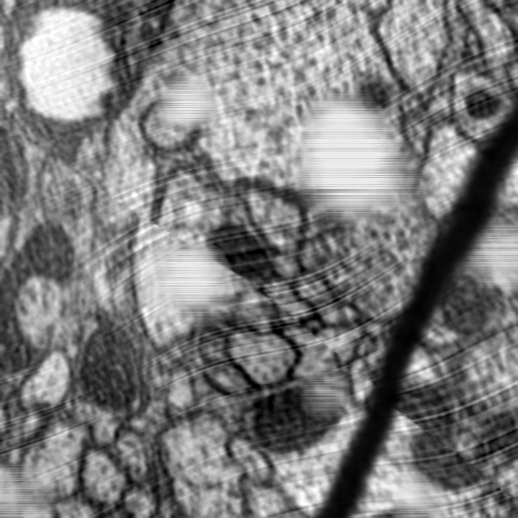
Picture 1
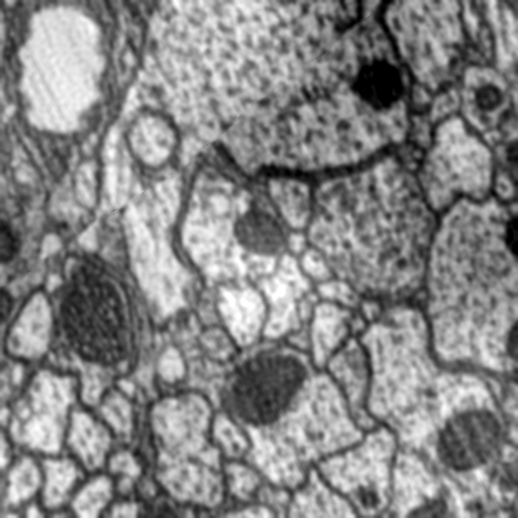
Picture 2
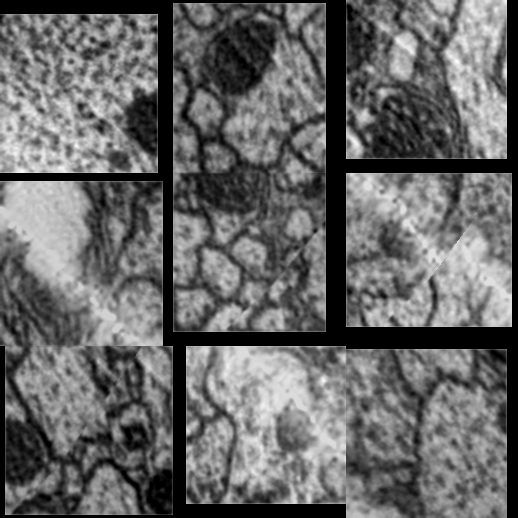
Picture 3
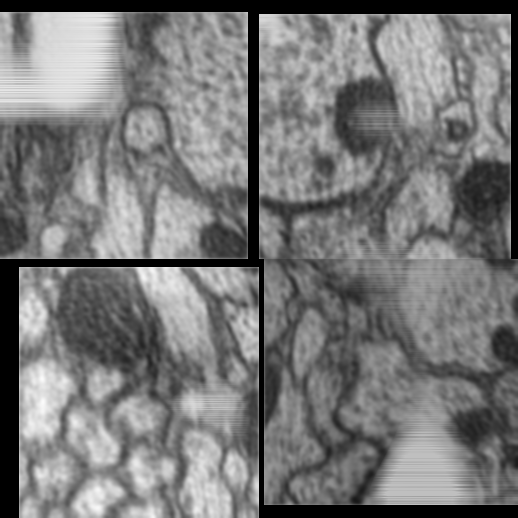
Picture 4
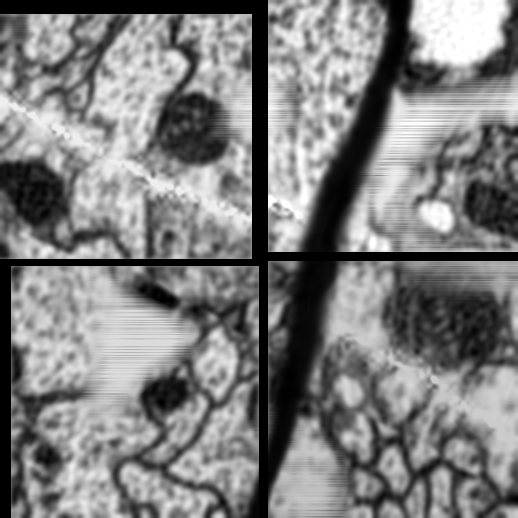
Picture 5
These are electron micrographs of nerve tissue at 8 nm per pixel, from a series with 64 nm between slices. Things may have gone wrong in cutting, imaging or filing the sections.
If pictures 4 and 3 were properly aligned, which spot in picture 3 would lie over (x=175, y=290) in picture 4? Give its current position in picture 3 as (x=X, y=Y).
(x=488, y=108)

